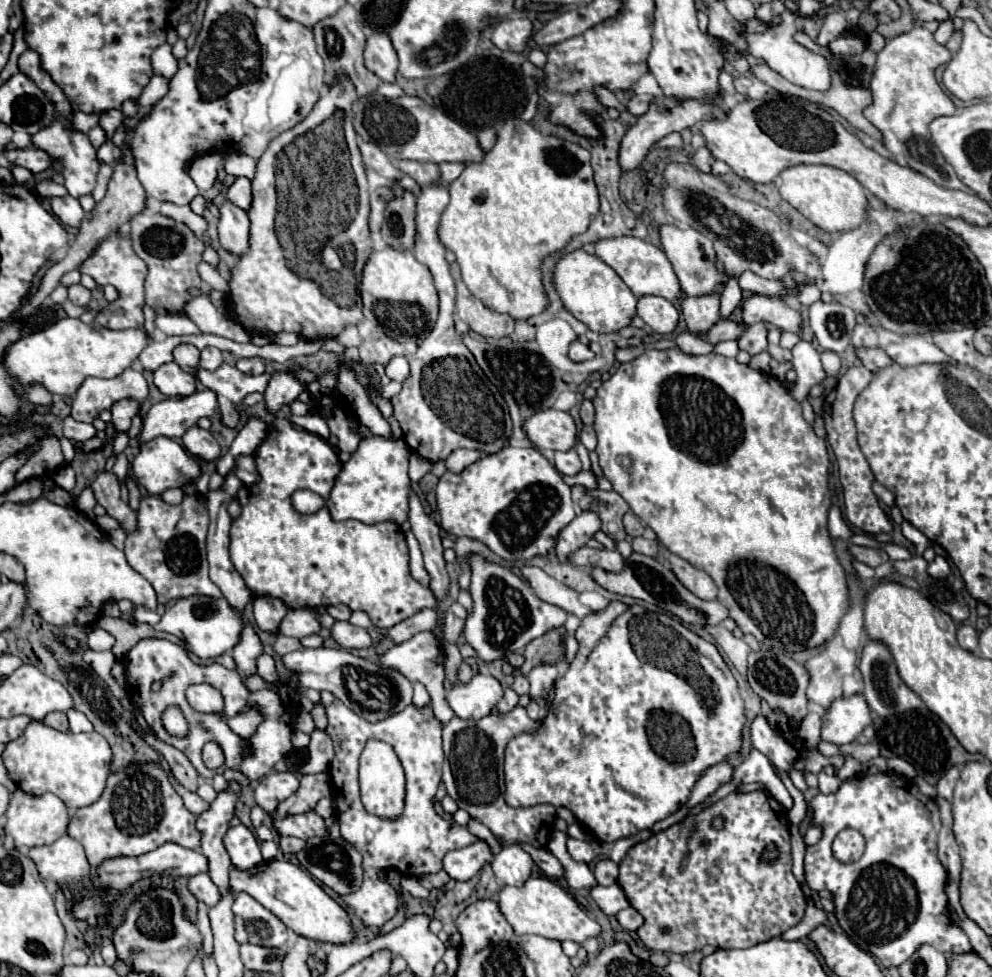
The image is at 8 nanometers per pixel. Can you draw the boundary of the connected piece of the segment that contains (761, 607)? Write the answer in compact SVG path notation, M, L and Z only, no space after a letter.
M679 348L671 350L645 350L633 362L621 364L617 372L601 384L597 390L595 406L595 432L597 432L597 454L605 478L613 484L613 490L623 496L629 508L641 518L643 524L651 526L657 540L667 546L669 552L687 560L691 566L707 572L719 588L719 602L727 606L729 618L741 628L743 634L755 636L761 644L769 648L779 648L785 652L801 652L807 648L817 648L829 642L839 626L839 620L849 610L849 586L845 570L835 554L833 540L827 532L827 510L831 506L829 492L829 454L827 444L813 432L813 426L805 422L801 414L801 404L789 394L789 390L775 380L765 376L747 364L739 364L735 358L705 354L687 356Z

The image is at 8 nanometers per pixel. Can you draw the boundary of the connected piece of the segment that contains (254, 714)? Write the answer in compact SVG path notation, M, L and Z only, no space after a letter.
M249 708L243 714L237 714L235 718L227 720L227 724L231 726L231 730L237 732L239 736L243 736L243 738L249 738L261 722L263 722L263 716L259 714L257 708Z

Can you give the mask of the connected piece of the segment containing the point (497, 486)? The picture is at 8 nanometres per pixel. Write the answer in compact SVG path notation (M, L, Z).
M507 446L499 454L489 454L467 466L461 474L445 472L437 484L437 512L441 526L461 538L473 538L483 542L493 554L507 562L525 562L535 556L547 556L555 546L559 532L575 518L571 488L563 482L561 474L543 458L535 448Z

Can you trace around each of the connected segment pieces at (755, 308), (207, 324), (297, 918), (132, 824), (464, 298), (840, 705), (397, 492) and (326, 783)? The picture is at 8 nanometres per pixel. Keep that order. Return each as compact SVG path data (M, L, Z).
M759 294L745 300L743 320L745 324L757 324L757 322L775 324L783 332L799 334L803 330L803 316L799 310L795 310L781 298L769 298Z
M197 296L185 302L183 312L189 320L193 320L201 332L229 338L233 342L249 342L249 334L231 318L219 312L207 296Z
M271 860L263 862L251 870L235 870L231 868L231 888L233 892L247 892L267 910L271 910L287 928L295 934L305 936L315 942L329 944L347 944L357 938L355 926L347 914L347 910L337 904L325 890L311 878L311 874L291 862Z
M143 762L143 764L129 764L117 772L111 772L107 776L107 786L101 798L81 810L75 810L71 814L67 834L75 840L79 840L85 848L87 860L91 866L99 866L99 862L107 858L117 858L117 856L141 856L145 852L151 852L159 848L165 842L175 842L191 850L199 850L199 840L201 832L195 828L197 814L191 814L185 806L181 796L171 788L165 770L155 764L155 762Z
M457 262L451 264L451 272L457 284L457 314L459 318L479 336L485 338L503 338L511 336L515 328L515 320L507 314L495 314L483 302L479 302L463 284Z
M855 694L835 700L821 722L821 740L841 746L857 740L863 728L871 724L871 714L865 698Z
M363 436L357 450L343 464L341 472L335 478L335 486L327 500L327 508L335 522L341 520L359 520L363 524L377 522L395 522L401 526L409 514L409 486L407 476L411 450L403 438L385 438L385 436Z
M327 772L321 774L307 774L301 778L299 790L289 796L285 802L279 804L275 816L283 818L287 814L301 814L315 808L315 804L332 794L331 776Z

